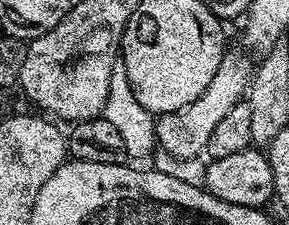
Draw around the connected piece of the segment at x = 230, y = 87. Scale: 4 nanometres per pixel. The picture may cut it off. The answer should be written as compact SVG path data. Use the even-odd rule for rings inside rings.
M225 52L222 63L210 79L210 87L194 99L186 107L178 111L159 114L155 118L156 139L159 148L163 152L170 154L171 157L199 158L207 150L210 134L214 132L214 127L218 127L218 122L226 116L226 111L234 107L245 96L246 90L250 84L250 65L240 53ZM201 153L201 154L200 154Z

